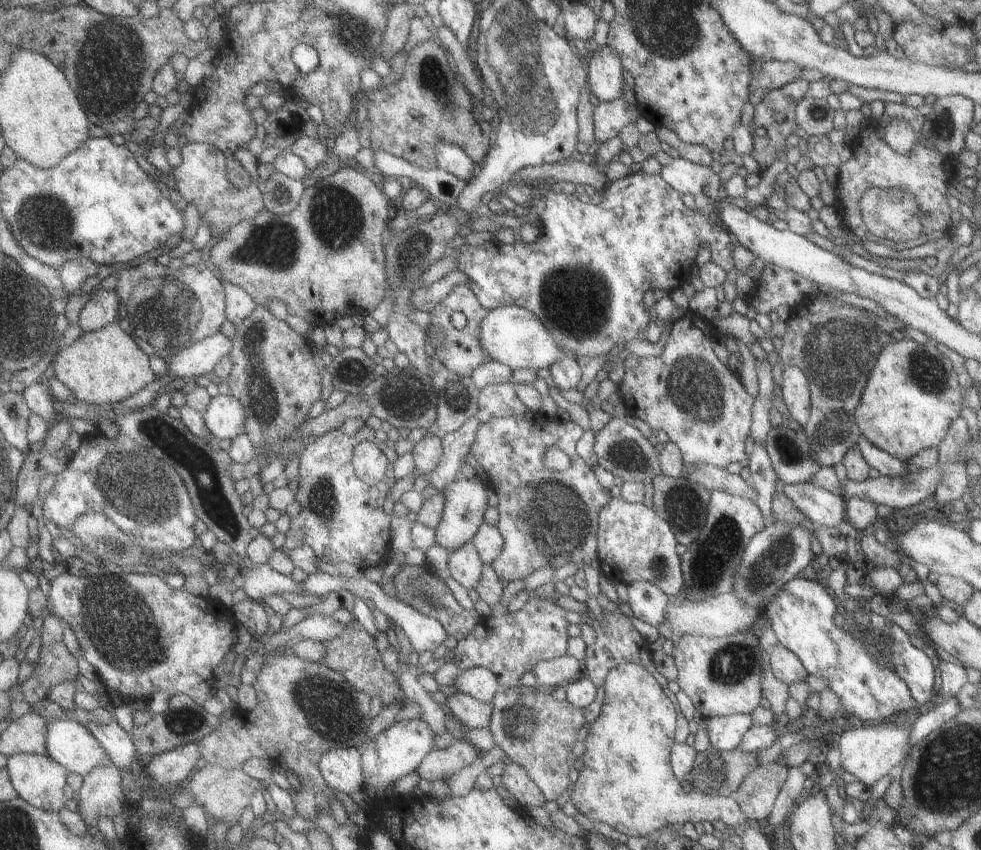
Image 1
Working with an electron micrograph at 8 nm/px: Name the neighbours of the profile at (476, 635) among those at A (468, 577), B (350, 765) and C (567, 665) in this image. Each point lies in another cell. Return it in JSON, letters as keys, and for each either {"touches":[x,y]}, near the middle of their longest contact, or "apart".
{"A":"apart","B":"apart","C":{"touches":[546,660]}}

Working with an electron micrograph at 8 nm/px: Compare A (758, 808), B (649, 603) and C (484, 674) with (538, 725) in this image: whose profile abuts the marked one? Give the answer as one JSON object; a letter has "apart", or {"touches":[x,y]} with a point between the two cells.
{"A":"apart","B":"apart","C":{"touches":[494,694]}}

